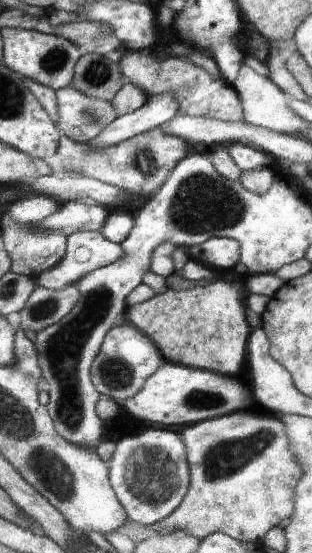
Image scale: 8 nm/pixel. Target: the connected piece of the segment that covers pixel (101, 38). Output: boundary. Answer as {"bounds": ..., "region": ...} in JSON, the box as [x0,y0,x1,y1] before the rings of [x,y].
{"bounds":[44,19,123,56],"region":[[[82,19],[78,22],[62,24],[58,28],[49,26],[48,30],[44,32],[56,34],[60,38],[66,38],[72,44],[82,46],[86,53],[104,56],[106,52],[123,49],[123,43],[114,36],[112,28],[108,24],[104,24],[104,22],[92,22],[92,20]]]}

